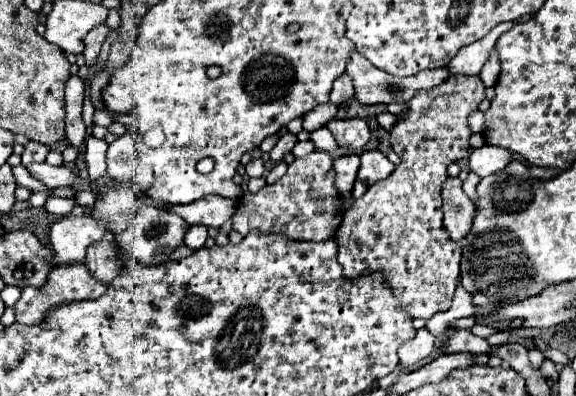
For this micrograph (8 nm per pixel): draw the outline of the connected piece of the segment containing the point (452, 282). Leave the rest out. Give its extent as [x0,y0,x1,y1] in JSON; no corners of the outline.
[336,76,484,320]

